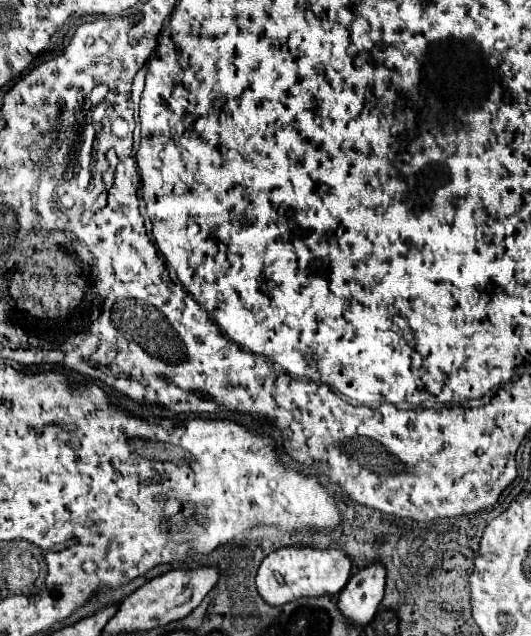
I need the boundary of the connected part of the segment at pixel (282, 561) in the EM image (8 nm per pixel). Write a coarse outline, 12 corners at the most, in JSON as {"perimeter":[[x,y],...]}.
{"perimeter":[[281,547],[257,573],[269,605],[335,595],[351,577],[341,549]]}

